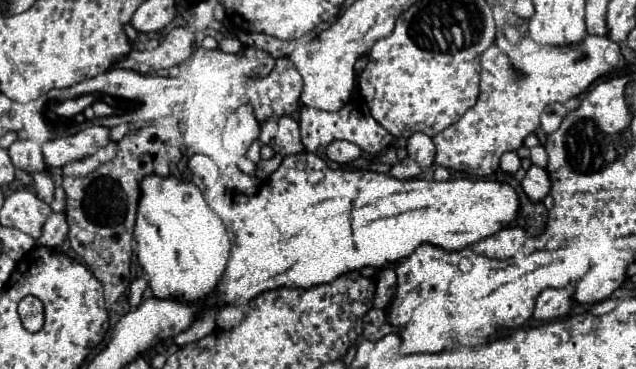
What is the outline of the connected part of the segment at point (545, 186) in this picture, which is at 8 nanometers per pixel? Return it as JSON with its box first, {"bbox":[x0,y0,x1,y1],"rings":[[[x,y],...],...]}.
{"bbox":[521,166,551,204],"rings":[[[531,166],[529,172],[527,172],[527,176],[523,178],[521,186],[523,186],[523,192],[527,194],[527,198],[537,204],[537,202],[543,202],[545,196],[549,194],[551,182],[549,182],[549,176],[547,176],[545,168]]]}

